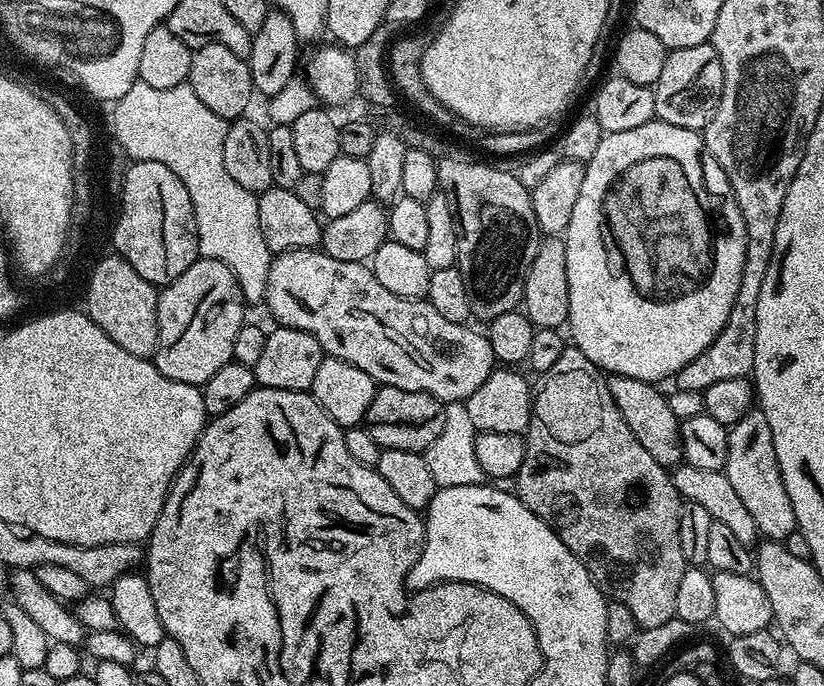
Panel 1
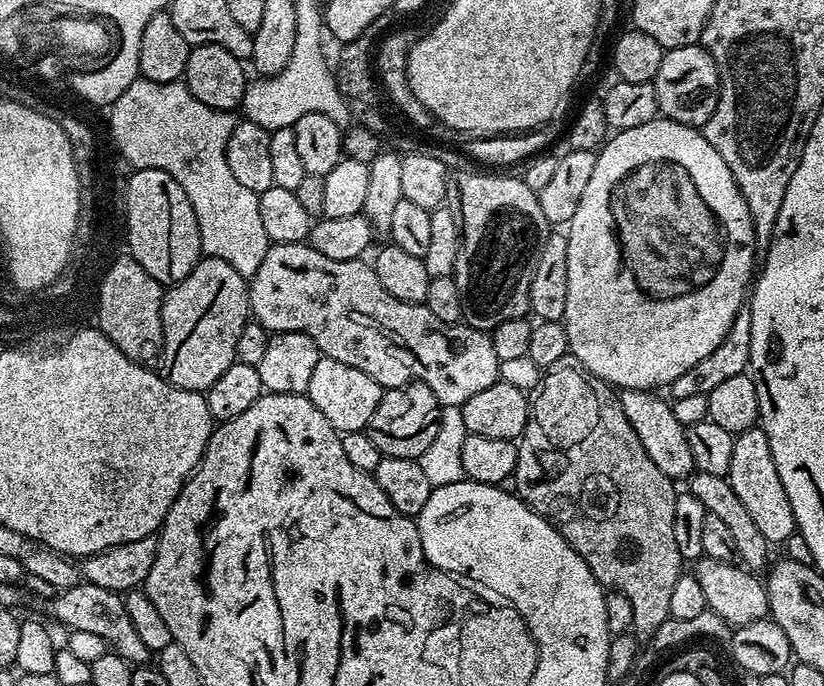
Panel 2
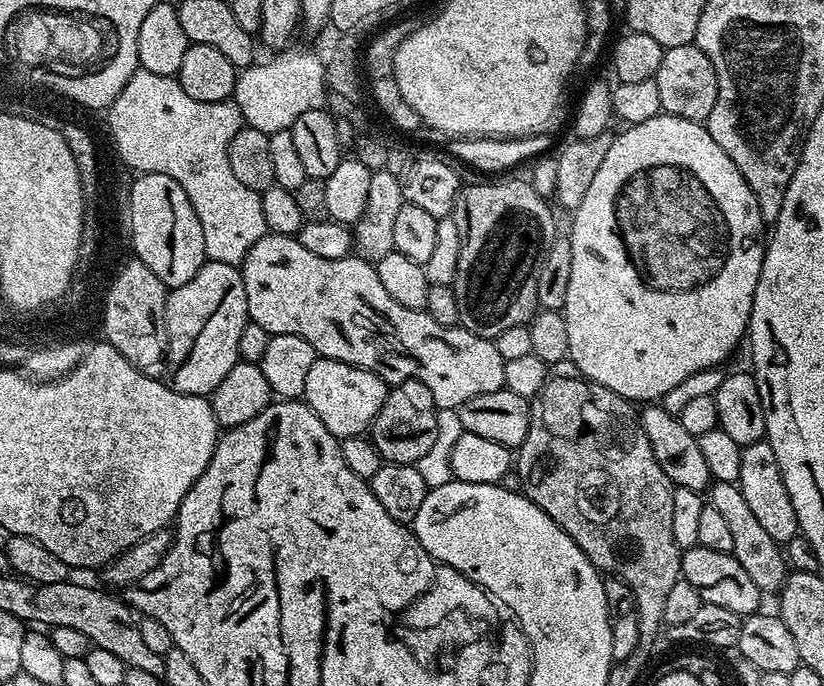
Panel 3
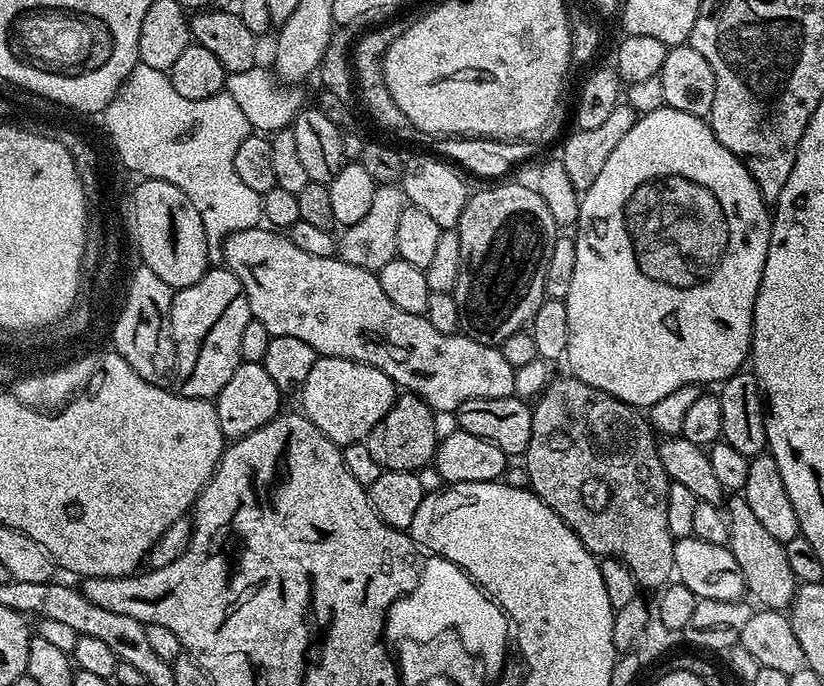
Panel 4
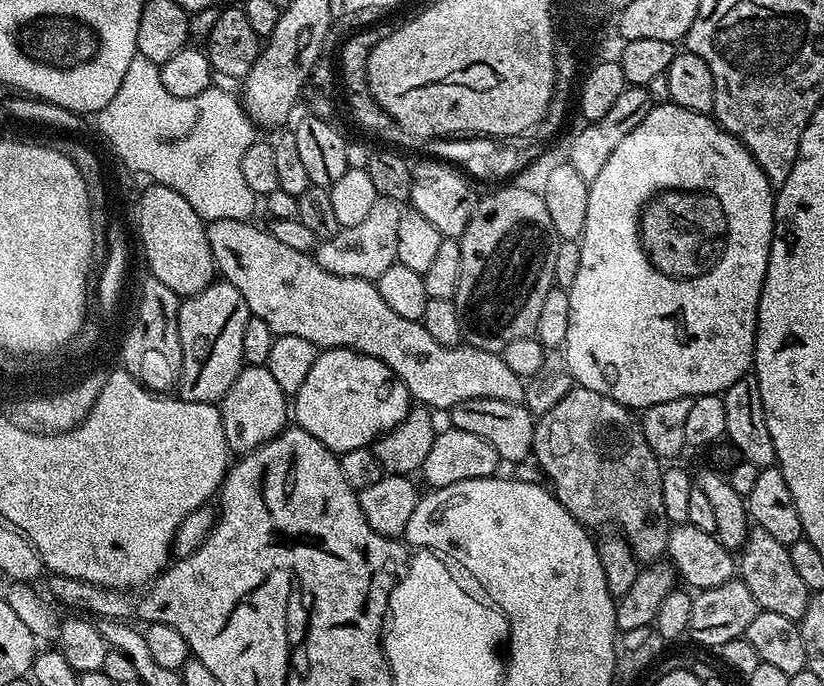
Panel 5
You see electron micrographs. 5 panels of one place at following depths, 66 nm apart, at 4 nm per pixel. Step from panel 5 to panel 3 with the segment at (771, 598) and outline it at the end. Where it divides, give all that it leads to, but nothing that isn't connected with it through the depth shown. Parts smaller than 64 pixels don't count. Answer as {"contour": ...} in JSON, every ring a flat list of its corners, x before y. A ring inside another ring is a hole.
{"contour":[[718,480,711,485,711,492,710,502,714,506,714,510,718,510,718,514,722,514,722,518,726,518,726,523,731,531,734,541,734,550,731,552,733,558,741,564,742,570,746,570,746,574,750,574,754,586,758,586,761,593,779,593,790,571,785,549,776,544,774,538,770,538,770,534,766,534,766,529,758,523,758,517,750,510,746,498,742,498,739,483,731,484]]}

